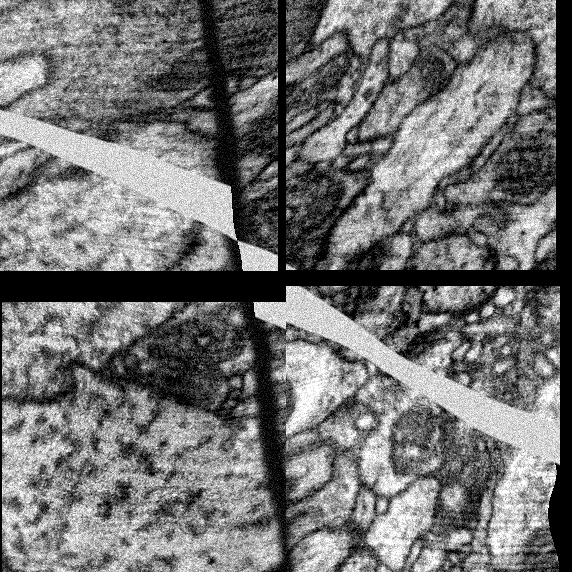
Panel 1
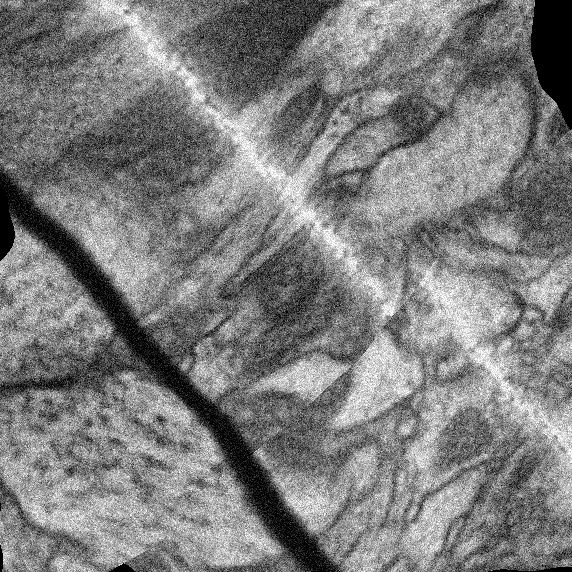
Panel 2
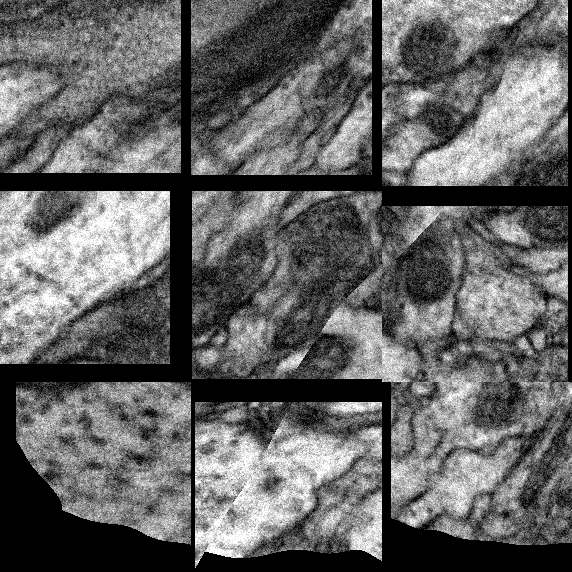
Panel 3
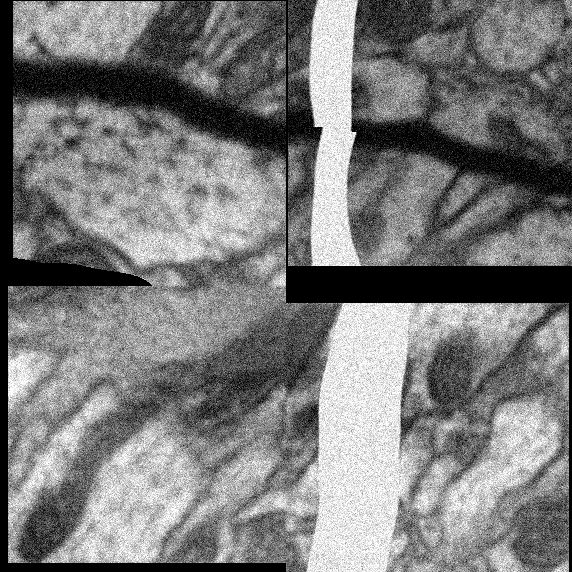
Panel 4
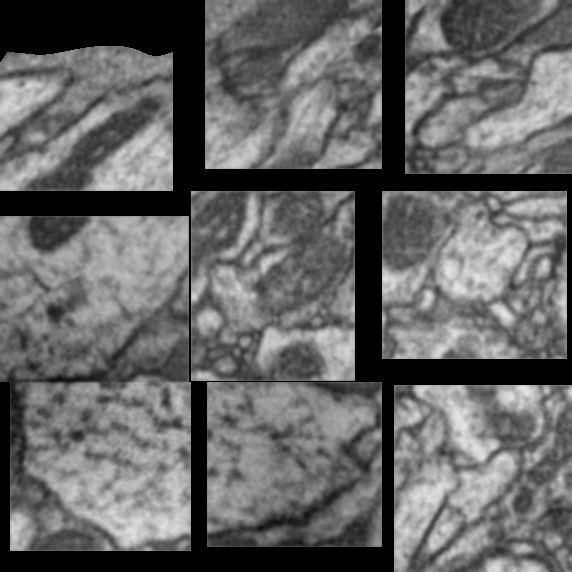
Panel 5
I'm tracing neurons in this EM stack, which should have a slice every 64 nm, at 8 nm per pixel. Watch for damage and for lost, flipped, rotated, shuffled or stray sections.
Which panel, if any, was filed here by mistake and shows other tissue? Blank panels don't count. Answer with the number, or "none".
none

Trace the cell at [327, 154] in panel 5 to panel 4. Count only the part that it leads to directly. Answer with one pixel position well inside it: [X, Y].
[283, 498]

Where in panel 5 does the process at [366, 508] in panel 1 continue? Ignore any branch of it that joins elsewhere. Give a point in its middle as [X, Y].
[433, 436]

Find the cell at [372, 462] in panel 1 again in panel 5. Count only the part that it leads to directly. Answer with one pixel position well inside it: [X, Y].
[493, 401]

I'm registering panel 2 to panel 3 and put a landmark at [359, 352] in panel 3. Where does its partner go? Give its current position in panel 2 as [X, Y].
[363, 367]

